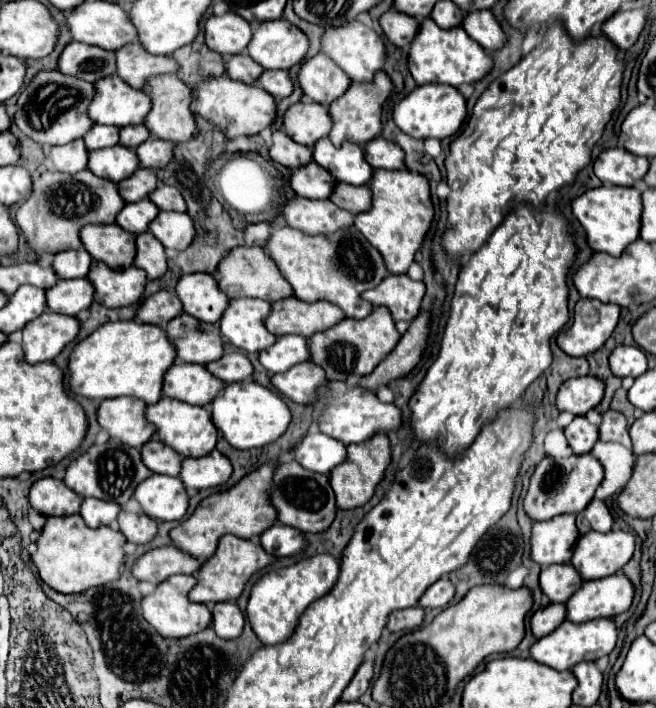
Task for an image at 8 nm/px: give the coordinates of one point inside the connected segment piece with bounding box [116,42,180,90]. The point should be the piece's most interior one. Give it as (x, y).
(135, 65)

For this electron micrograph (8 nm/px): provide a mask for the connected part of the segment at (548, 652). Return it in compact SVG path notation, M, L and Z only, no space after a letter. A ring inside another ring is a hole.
M596 618L590 620L588 624L572 624L564 620L564 624L560 624L554 632L536 640L536 644L530 648L530 654L536 662L546 664L554 670L570 670L582 660L598 660L600 656L610 654L614 646L616 646L616 626L612 618Z

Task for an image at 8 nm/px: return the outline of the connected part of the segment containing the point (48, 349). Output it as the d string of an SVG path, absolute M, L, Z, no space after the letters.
M46 312L40 320L24 328L22 348L28 364L54 360L80 332L80 322L74 316Z

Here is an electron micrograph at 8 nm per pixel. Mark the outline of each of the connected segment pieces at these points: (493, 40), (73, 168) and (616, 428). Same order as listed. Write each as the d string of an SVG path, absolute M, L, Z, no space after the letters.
M490 10L470 12L464 18L462 28L468 32L472 40L476 40L488 52L496 52L506 44L506 34Z
M82 138L72 140L64 146L52 146L46 150L46 156L58 172L76 174L88 166L88 148Z
M608 410L602 414L602 424L600 424L600 440L602 442L620 442L626 448L632 450L632 442L628 436L628 424L626 418L616 412L616 410Z

